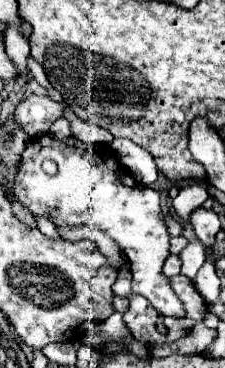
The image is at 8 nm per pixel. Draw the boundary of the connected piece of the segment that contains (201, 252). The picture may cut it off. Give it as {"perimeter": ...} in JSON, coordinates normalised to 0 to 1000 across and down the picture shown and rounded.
{"perimeter":[[[849,652],[796,690],[804,701],[804,745],[822,745],[831,755],[867,755],[867,745],[884,739],[884,728],[911,712],[911,674],[902,663],[884,663],[876,652]]]}

